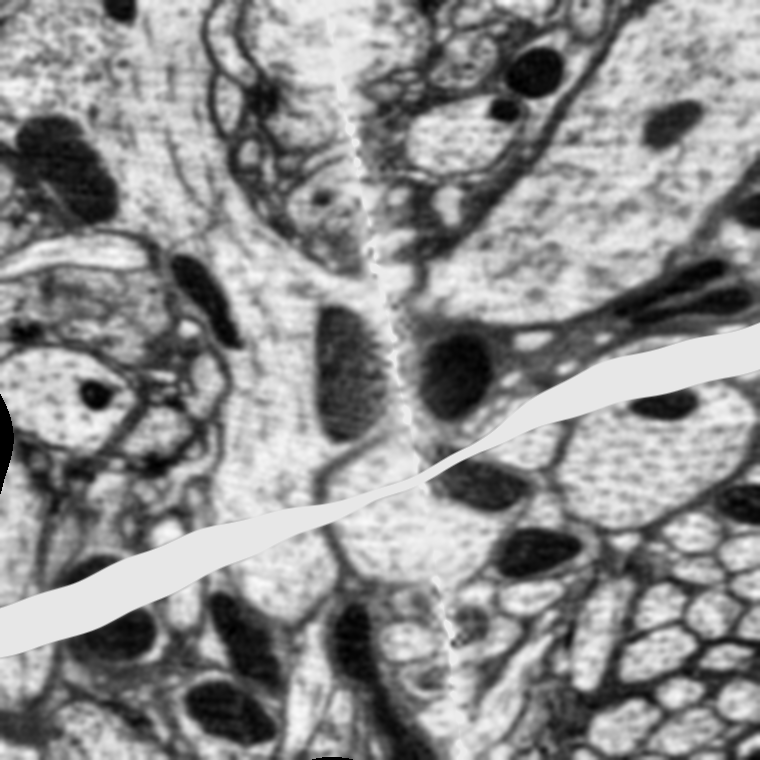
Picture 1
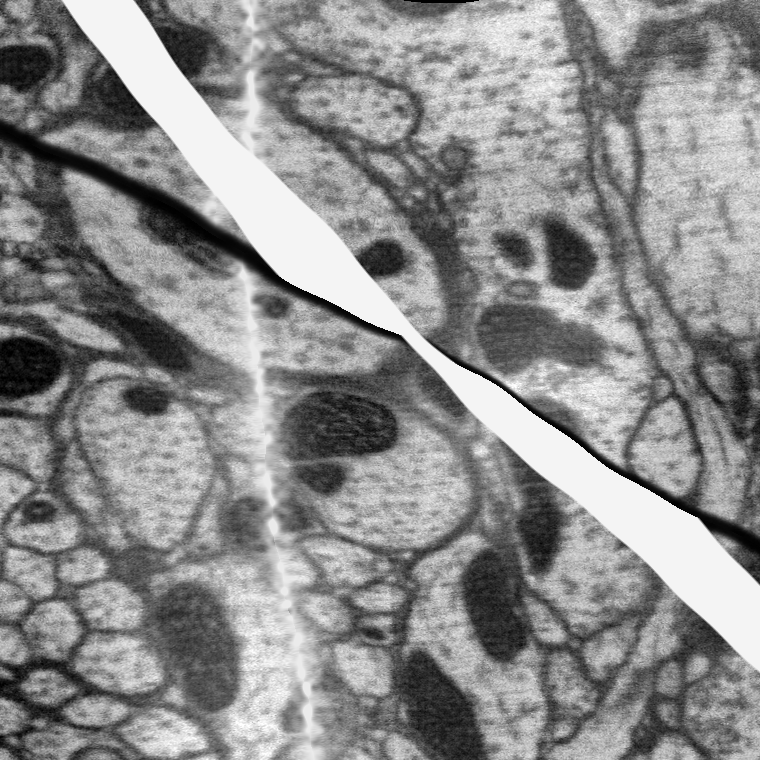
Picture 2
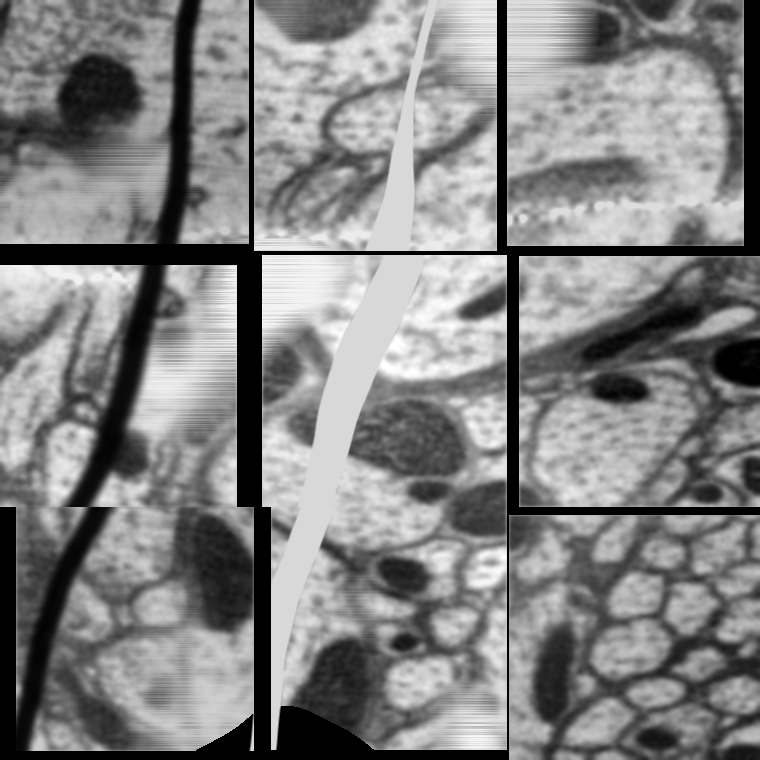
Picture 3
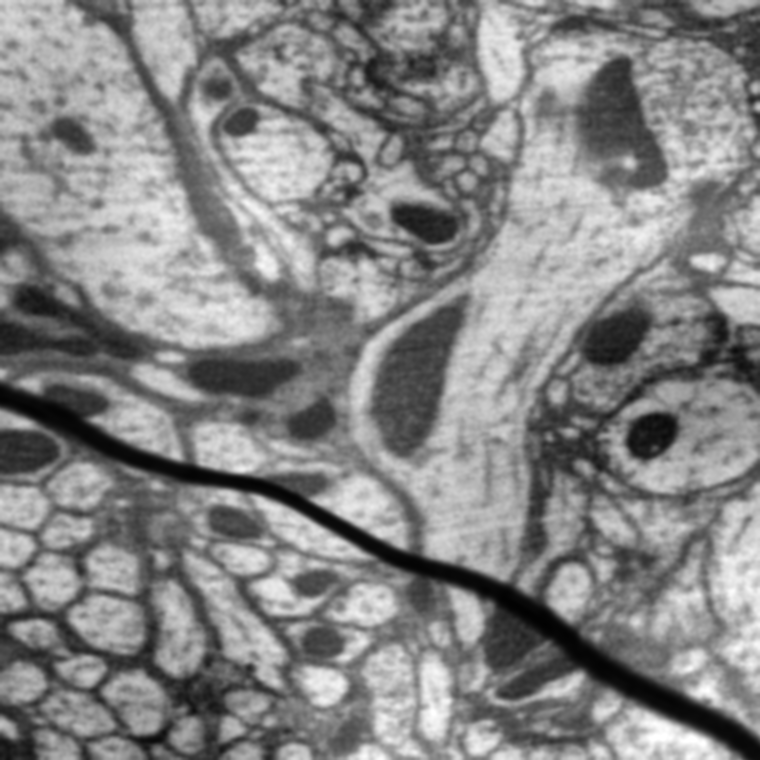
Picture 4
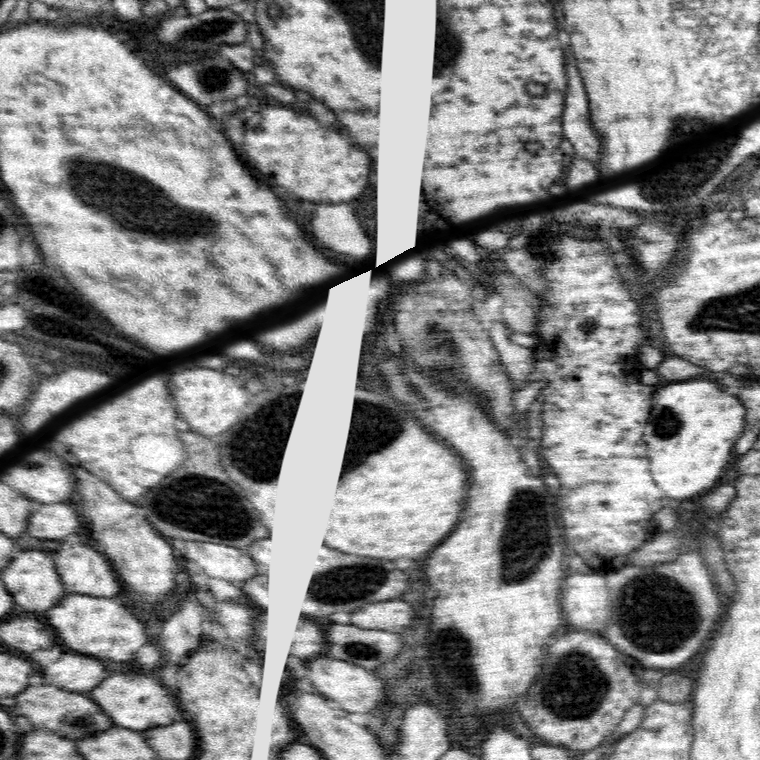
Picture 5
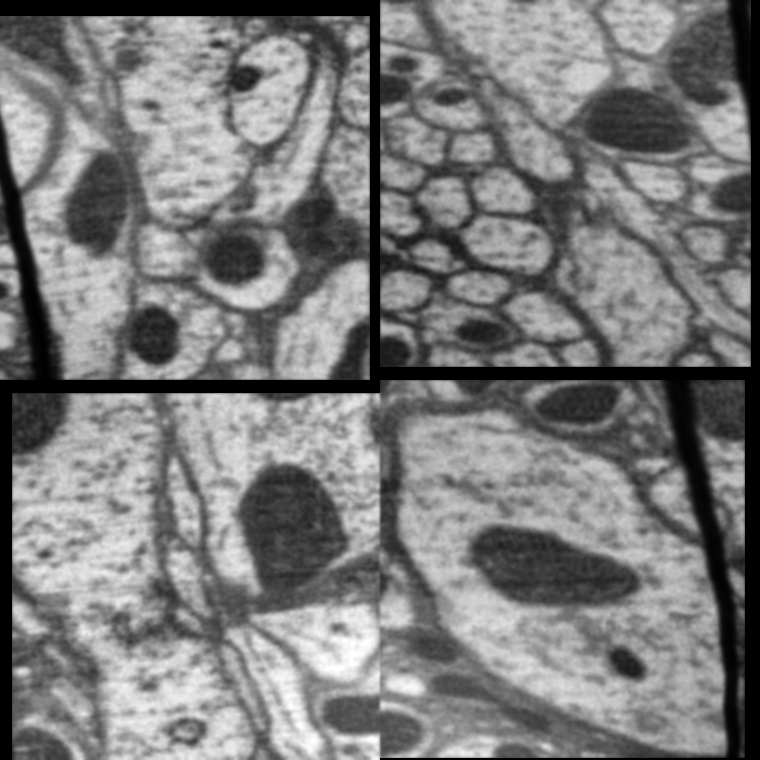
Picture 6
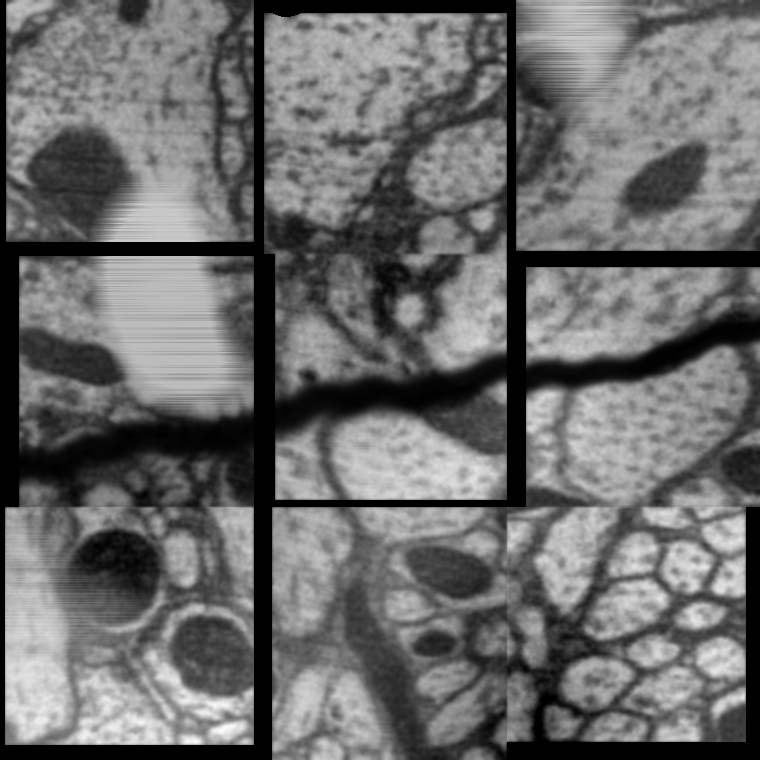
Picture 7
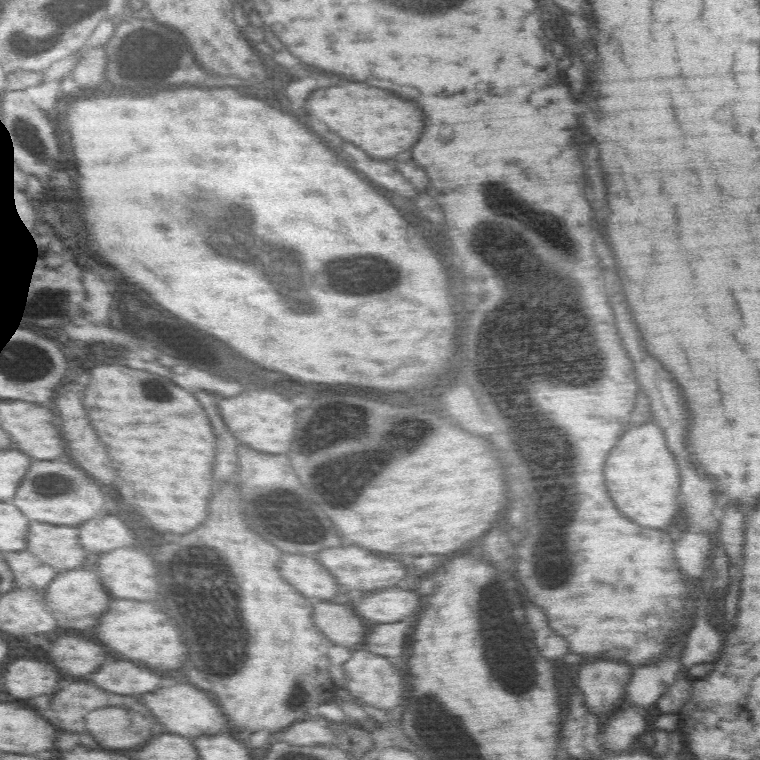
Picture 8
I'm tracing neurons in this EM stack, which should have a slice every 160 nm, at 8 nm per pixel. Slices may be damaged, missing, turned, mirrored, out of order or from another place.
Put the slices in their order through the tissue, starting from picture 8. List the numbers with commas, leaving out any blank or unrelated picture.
8, 2, 3, 6, 5, 7, 1, 4

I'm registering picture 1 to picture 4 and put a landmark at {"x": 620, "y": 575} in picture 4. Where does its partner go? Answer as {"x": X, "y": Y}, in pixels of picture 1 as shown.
{"x": 118, "y": 521}

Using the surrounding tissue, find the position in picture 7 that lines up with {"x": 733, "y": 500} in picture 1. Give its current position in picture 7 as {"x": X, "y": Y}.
{"x": 740, "y": 467}

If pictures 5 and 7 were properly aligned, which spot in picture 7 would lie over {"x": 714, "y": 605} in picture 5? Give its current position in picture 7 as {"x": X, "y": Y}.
{"x": 57, "y": 567}

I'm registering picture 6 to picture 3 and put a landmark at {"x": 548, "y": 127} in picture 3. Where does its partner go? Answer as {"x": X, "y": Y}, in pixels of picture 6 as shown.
{"x": 590, "y": 509}

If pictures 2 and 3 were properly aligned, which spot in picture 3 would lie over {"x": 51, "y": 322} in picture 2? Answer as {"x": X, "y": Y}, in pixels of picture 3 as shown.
{"x": 728, "y": 325}

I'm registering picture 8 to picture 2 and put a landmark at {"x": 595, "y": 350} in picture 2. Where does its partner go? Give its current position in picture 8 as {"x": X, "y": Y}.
{"x": 586, "y": 364}

